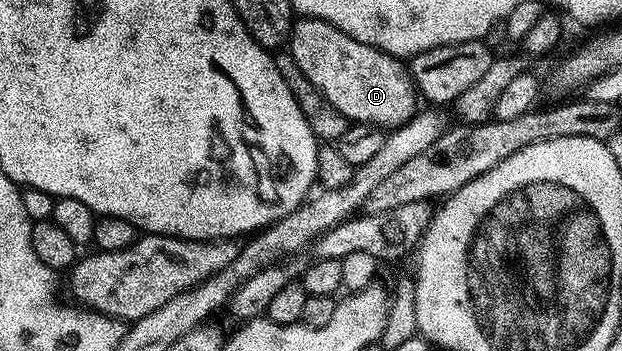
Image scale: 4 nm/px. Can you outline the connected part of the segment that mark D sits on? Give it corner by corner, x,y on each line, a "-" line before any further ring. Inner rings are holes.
314,17
294,20
293,30
289,33
287,42
287,52
293,56
299,71
303,71
307,80
315,83
315,87
319,87
319,91
323,91
323,95
327,95
327,99
331,99
333,106
338,111
343,111
343,115
351,123
396,127
410,121
413,114
418,112
419,94
406,62
367,43
359,43
351,39
351,35
343,35
343,31
339,31
339,27
335,27
329,21

